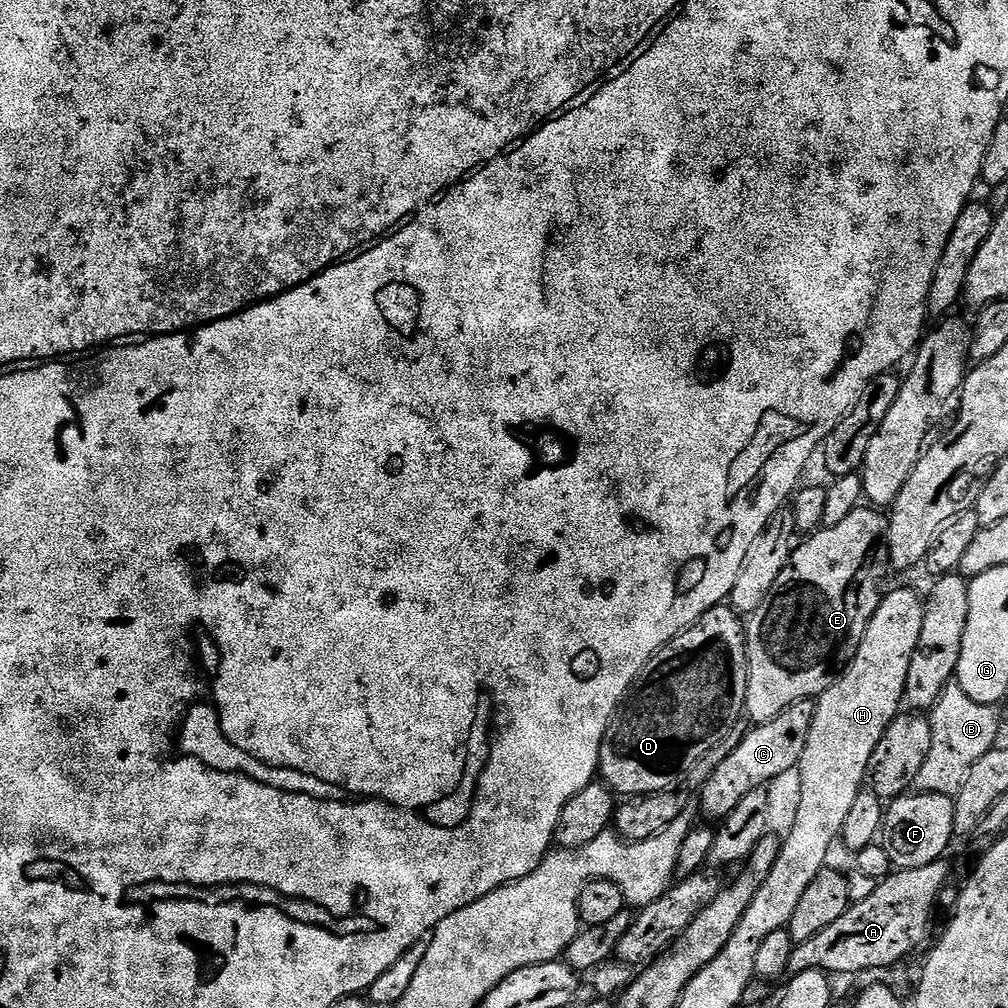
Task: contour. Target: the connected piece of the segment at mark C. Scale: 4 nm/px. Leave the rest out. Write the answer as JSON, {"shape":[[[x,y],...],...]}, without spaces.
{"shape":[[[803,700],[782,710],[782,714],[778,714],[778,718],[770,722],[749,727],[742,742],[738,742],[726,762],[722,762],[722,766],[718,766],[718,770],[714,770],[703,788],[699,789],[699,811],[703,815],[705,812],[715,822],[723,822],[732,813],[734,806],[738,806],[738,802],[742,802],[742,798],[750,794],[750,790],[771,785],[771,780],[786,775],[791,768],[793,771],[800,763],[802,750],[806,750],[806,738],[810,734],[815,713],[815,703],[812,700]]]}

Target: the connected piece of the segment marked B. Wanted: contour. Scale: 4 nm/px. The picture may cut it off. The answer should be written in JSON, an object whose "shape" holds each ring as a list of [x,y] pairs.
{"shape":[[[953,682],[944,688],[944,694],[930,709],[928,721],[932,727],[930,755],[918,774],[914,785],[916,792],[937,792],[955,797],[966,782],[966,774],[987,752],[997,747],[996,735],[1000,732],[1000,716],[991,704],[974,702]]]}

